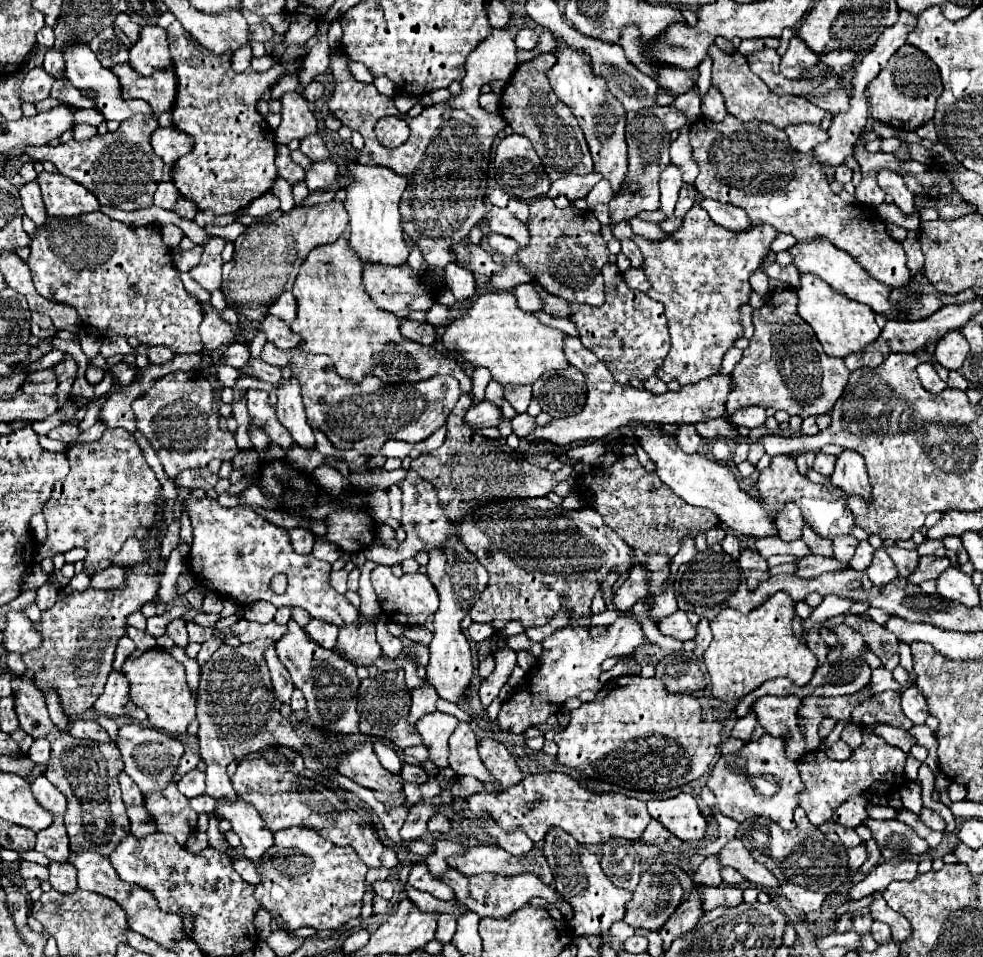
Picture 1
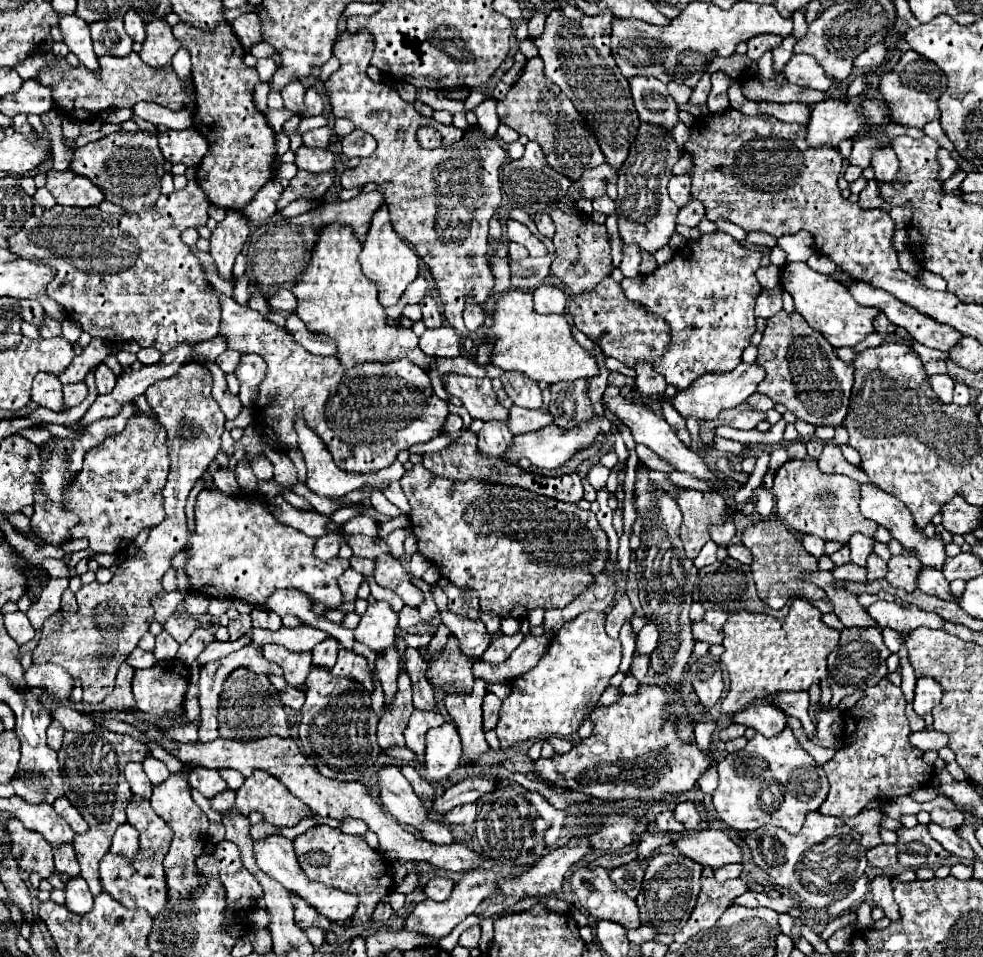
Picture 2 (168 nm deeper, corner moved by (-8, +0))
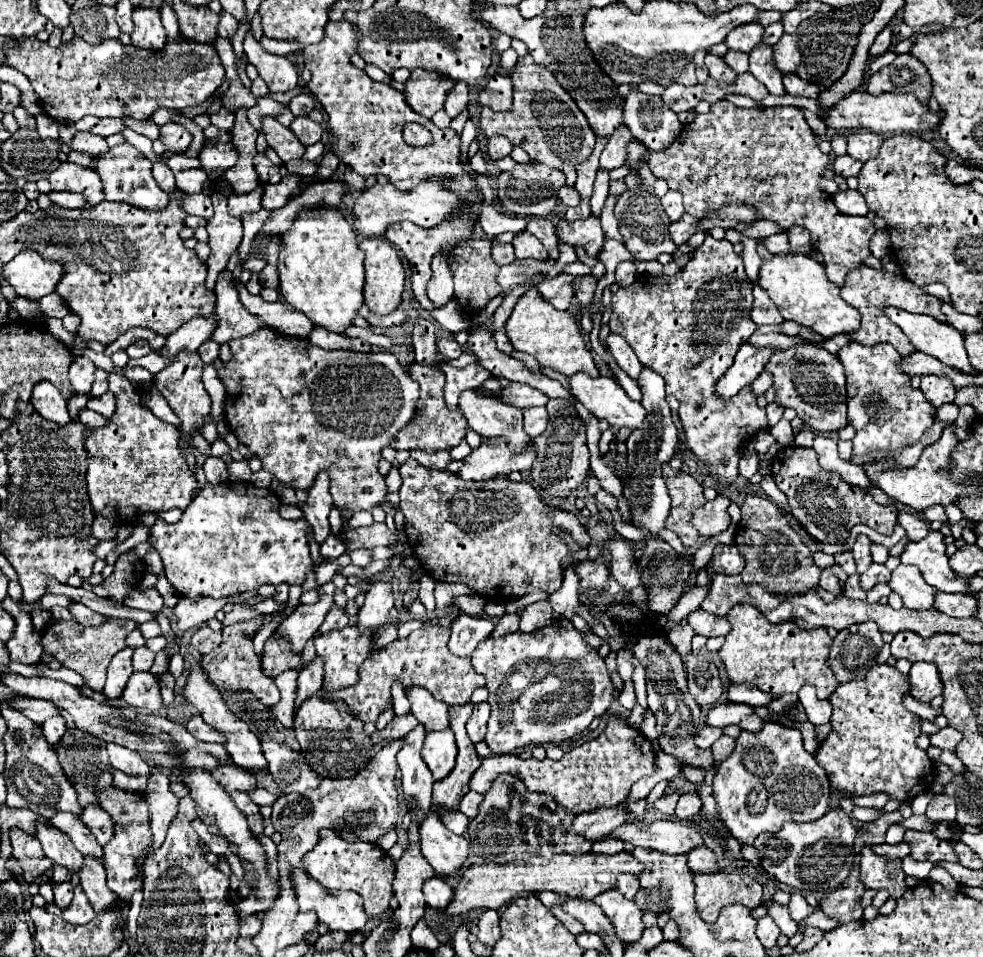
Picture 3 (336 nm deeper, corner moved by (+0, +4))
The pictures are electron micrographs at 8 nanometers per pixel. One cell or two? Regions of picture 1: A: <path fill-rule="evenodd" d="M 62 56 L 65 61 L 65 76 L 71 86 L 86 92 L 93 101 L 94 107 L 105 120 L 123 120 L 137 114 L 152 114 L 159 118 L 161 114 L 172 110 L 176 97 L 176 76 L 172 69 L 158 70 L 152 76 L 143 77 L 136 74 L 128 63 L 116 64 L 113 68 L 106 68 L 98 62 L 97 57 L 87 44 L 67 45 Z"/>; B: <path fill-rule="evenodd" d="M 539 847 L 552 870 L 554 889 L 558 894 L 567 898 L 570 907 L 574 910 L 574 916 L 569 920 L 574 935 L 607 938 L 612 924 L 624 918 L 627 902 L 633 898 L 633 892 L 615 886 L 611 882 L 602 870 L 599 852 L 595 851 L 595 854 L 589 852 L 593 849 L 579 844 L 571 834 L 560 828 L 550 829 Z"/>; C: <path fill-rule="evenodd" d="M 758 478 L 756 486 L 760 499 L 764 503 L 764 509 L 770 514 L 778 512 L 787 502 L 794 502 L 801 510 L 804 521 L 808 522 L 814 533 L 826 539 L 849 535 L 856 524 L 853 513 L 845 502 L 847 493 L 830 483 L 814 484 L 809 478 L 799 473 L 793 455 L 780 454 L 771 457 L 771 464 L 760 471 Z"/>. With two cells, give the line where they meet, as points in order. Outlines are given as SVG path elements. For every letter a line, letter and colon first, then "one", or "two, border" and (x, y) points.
A: two, border (110, 68), (118, 78), (120, 94), (126, 98), (142, 99), (149, 106), (152, 113)
B: one
C: one

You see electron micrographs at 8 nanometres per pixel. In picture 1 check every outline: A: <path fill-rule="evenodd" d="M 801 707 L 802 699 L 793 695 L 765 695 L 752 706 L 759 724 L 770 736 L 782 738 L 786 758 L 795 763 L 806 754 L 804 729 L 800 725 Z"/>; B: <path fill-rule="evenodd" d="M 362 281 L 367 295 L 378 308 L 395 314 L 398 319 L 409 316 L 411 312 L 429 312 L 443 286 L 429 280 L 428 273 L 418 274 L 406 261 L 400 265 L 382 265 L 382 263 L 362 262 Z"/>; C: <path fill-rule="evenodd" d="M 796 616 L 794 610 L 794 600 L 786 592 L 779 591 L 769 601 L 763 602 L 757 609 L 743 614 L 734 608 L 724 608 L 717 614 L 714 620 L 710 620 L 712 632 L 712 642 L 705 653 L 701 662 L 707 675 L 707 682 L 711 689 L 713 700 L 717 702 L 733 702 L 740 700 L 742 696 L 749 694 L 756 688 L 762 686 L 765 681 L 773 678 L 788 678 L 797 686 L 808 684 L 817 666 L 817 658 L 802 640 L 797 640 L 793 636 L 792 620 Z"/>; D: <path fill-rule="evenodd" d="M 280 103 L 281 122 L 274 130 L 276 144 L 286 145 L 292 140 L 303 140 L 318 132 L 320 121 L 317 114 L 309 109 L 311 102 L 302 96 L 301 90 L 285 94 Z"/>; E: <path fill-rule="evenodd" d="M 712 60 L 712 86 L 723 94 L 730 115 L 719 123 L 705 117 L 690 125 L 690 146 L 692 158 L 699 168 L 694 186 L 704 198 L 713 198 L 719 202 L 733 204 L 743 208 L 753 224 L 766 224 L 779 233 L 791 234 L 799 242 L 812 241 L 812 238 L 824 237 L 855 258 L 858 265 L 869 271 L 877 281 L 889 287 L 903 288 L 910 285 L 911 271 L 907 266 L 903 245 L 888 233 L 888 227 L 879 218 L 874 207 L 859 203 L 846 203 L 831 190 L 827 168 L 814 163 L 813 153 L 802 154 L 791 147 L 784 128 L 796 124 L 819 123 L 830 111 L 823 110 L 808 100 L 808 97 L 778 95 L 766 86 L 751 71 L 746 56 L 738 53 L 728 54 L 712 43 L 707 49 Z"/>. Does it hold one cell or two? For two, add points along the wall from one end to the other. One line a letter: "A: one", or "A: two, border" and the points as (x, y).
A: one
B: one
C: one
D: one
E: two, border (730, 115), (732, 114), (742, 120), (757, 119), (783, 129)

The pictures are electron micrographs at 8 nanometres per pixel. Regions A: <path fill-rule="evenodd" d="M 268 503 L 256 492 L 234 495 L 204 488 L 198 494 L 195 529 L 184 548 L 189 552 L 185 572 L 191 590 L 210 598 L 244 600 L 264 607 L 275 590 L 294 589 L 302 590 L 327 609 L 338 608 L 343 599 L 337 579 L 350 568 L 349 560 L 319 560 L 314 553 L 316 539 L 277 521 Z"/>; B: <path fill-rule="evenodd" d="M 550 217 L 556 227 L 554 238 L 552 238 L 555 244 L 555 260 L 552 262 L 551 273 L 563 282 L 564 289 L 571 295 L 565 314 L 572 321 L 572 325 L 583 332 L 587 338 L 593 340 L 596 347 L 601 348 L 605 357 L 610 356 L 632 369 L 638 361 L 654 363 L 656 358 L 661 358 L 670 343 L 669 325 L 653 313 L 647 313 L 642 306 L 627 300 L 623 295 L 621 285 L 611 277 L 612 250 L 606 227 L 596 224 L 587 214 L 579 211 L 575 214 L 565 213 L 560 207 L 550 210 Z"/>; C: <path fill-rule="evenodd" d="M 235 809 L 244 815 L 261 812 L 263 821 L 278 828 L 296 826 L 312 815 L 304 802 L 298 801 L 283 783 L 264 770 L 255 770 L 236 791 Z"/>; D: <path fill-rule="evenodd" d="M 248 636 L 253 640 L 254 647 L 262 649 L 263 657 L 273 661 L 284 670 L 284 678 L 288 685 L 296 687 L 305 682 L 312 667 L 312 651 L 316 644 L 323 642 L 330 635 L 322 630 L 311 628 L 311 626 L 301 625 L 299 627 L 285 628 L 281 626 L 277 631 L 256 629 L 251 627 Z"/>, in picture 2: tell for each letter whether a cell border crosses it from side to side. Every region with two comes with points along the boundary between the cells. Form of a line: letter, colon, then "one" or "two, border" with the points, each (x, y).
A: one
B: two, border (610, 275), (605, 277), (591, 291), (571, 295)
C: one
D: two, border (262, 648), (266, 643), (274, 642), (295, 651), (310, 650)

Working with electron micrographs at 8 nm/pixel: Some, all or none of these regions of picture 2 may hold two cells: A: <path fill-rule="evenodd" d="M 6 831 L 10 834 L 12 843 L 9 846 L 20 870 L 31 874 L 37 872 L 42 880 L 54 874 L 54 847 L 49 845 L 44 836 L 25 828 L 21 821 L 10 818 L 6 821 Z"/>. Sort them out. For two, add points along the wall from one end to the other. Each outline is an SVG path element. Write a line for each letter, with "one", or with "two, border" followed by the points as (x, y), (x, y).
A: one

